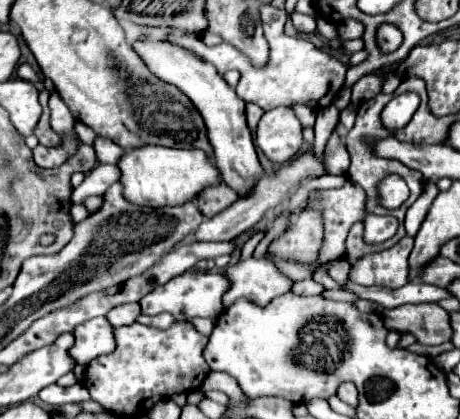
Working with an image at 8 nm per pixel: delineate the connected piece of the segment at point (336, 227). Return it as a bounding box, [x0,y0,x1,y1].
[318,180,366,262]

